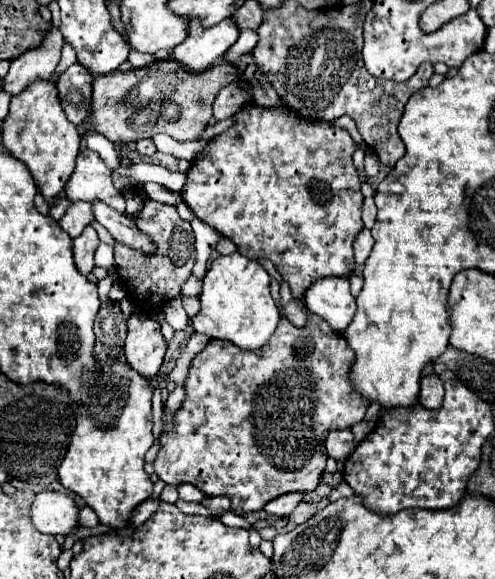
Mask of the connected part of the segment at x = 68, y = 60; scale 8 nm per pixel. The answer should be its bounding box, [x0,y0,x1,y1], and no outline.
[56,42,77,75]

